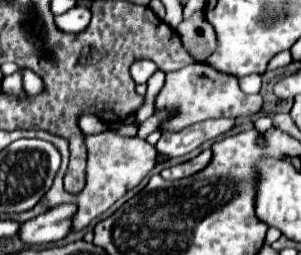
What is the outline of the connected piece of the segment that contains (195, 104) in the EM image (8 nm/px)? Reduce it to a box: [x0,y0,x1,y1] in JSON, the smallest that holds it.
[155,63,263,131]

